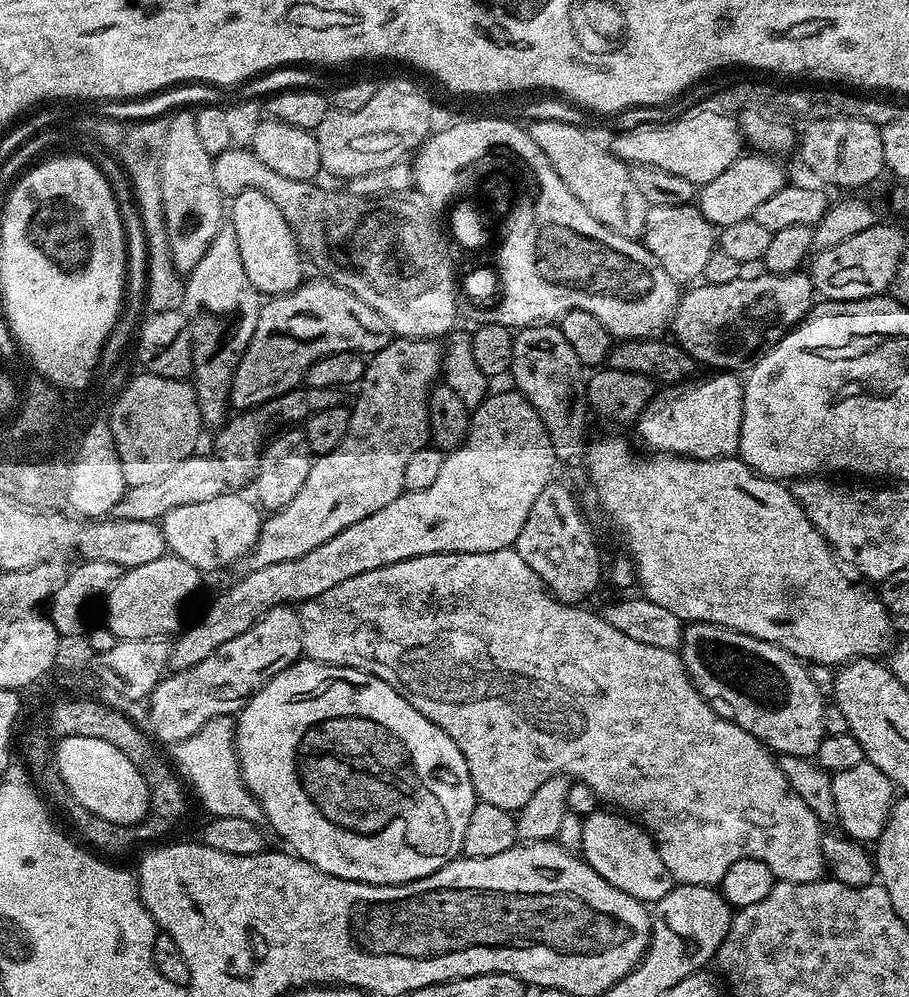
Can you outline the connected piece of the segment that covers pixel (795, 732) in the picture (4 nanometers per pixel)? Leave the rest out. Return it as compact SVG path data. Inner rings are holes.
M689 623L678 649L684 661L688 677L701 696L712 705L714 711L725 720L732 720L746 730L755 740L767 746L773 753L786 756L815 757L825 738L822 714L825 697L818 692L818 686L811 681L805 665L784 648L723 628L717 624Z

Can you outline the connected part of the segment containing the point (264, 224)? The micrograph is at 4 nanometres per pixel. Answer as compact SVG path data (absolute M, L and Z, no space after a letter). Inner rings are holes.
M248 188L242 194L231 197L230 226L234 234L238 234L238 254L242 254L246 278L250 278L257 292L268 298L281 296L293 292L305 279L305 261L296 235L290 230L286 218L282 218L282 210L278 210L266 194Z

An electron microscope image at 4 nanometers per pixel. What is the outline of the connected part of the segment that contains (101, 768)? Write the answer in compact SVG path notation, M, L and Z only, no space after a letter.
M65 736L54 751L57 774L74 800L107 822L138 824L148 813L148 787L126 754L101 738Z

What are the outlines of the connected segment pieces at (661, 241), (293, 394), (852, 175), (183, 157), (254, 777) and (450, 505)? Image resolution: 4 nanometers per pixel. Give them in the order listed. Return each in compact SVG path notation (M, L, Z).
M690 203L682 206L649 207L642 243L650 250L650 254L654 254L658 266L662 266L662 270L666 270L672 280L696 282L703 277L718 240L712 223L701 214L695 203Z
M297 386L291 392L285 394L285 396L276 397L274 403L269 402L261 407L244 410L239 414L233 415L215 433L215 436L217 436L214 456L219 463L221 472L224 473L225 485L240 490L243 489L242 486L247 480L248 483L255 481L256 467L260 465L260 453L266 443L266 437L269 435L268 423L275 418L276 412L284 420L303 422L308 417L313 416L315 412L341 407L345 403L344 395L345 393L339 388Z
M824 116L816 118L813 124L808 124L798 136L798 153L804 159L804 164L817 176L819 183L824 186L833 184L836 188L864 188L872 184L885 171L884 146L882 144L882 131L877 125L866 122L862 118L849 116Z
M176 110L171 113L170 119L168 120L168 129L165 132L165 146L162 150L162 164L160 165L160 189L162 190L162 210L164 211L164 222L166 224L166 234L168 235L168 249L172 255L172 261L177 272L187 274L194 270L194 266L198 266L198 258L202 258L202 254L206 254L206 246L210 246L210 242L214 242L214 234L218 234L218 230L225 227L226 200L214 182L214 170L212 169L214 158L210 154L206 154L206 149L202 146L202 141L198 139L198 122L196 121L195 115L191 111L178 111L182 110Z
M301 658L274 678L267 680L258 692L253 692L245 700L243 708L239 709L234 720L234 739L240 776L244 779L249 794L264 811L267 827L272 827L289 844L285 845L295 855L310 862L318 870L363 884L405 884L434 874L461 855L466 826L470 824L470 814L478 803L476 791L470 782L466 758L462 758L462 750L458 750L450 734L427 720L421 712L414 710L414 706L410 706L406 698L402 698L402 694L398 694L386 682L369 672Z
M515 390L496 392L493 396L486 397L477 408L475 405L471 413L464 443L445 455L442 467L438 469L438 478L429 488L403 492L401 496L394 498L394 502L390 502L390 506L382 506L382 510L362 518L362 522L346 526L342 534L334 534L330 542L314 546L314 550L302 554L302 558L290 558L274 562L274 566L262 566L245 571L245 576L241 580L234 581L205 610L204 617L193 628L185 627L171 641L167 667L173 672L181 672L190 666L198 666L198 662L210 658L210 654L214 654L214 650L218 650L222 642L230 642L230 638L246 634L246 630L250 630L250 626L254 626L254 622L261 620L267 612L274 610L274 606L279 604L299 606L305 600L318 598L318 594L326 594L326 590L338 586L338 582L346 582L346 578L366 574L366 570L378 570L382 566L390 566L394 562L426 554L443 552L486 554L503 548L512 548L518 534L522 534L522 526L526 526L530 506L534 506L538 494L542 494L545 486L553 483L552 471L556 467L558 461L548 431L544 429L542 418L534 410L532 403Z

